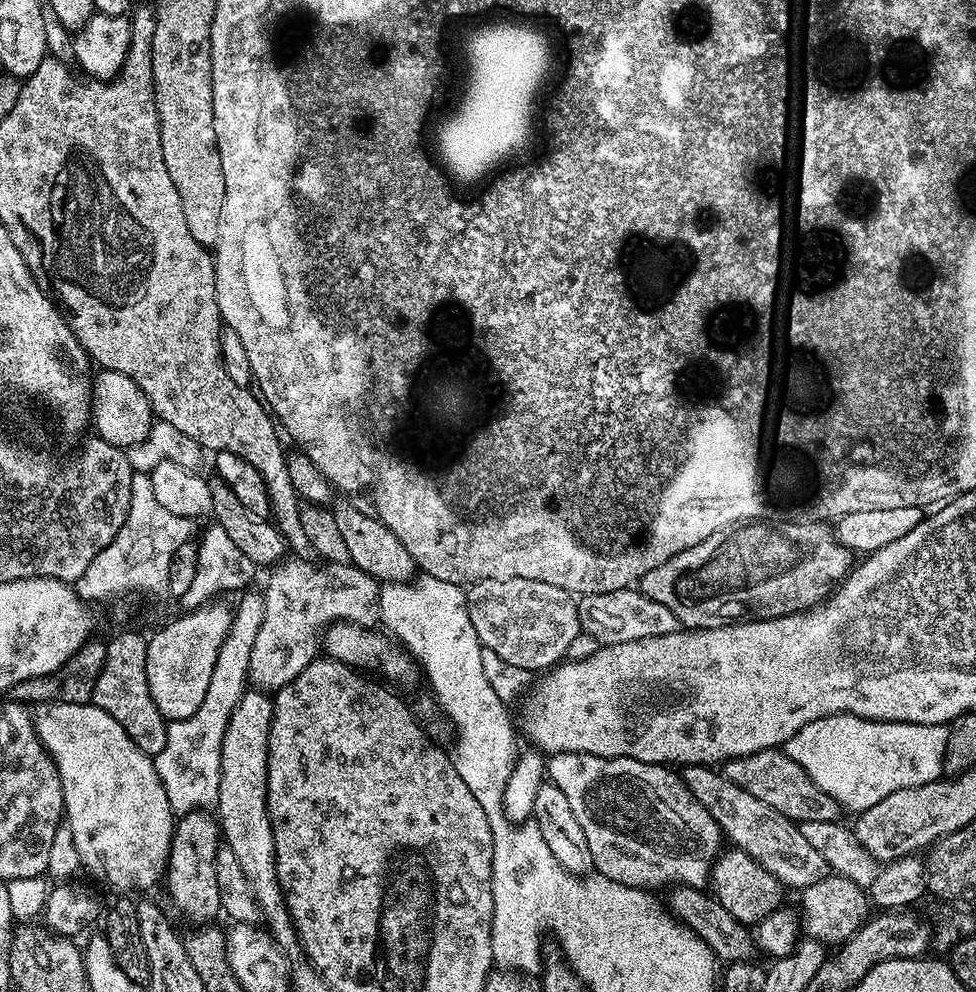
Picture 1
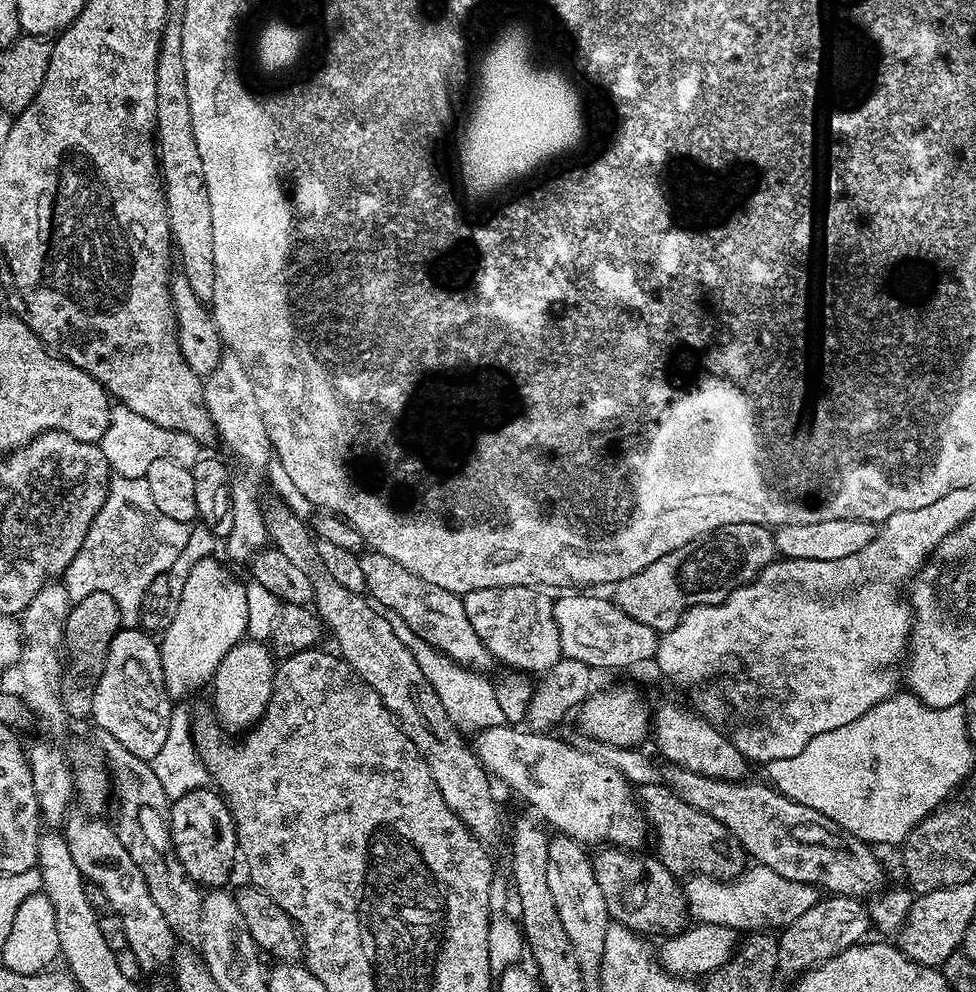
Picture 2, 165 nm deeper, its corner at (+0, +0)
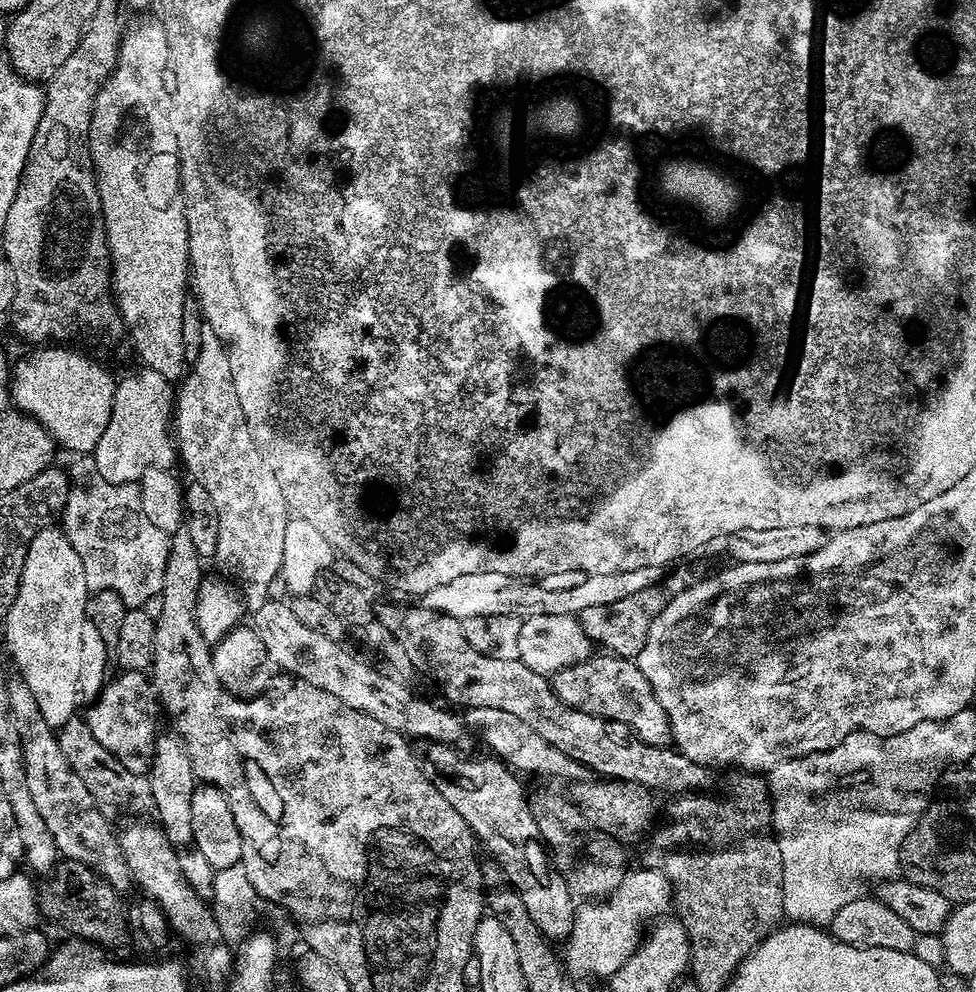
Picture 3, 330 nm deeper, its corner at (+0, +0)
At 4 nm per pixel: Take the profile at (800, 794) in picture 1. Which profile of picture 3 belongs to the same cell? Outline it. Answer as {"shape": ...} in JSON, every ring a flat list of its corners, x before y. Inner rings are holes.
{"shape":[[593,654,588,659,566,666,551,677,552,688,567,708,577,708,586,714,601,716,604,720,622,722,641,740,650,746,665,747,672,731,668,725,662,702,654,698,646,674,637,666,635,659,611,654]]}

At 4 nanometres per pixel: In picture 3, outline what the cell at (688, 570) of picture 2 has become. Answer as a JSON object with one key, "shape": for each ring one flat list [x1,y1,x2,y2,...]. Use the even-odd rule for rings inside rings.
{"shape":[[676,566,672,572,663,577,661,583,650,586,646,590,638,590,634,594,627,595,626,598,618,598,618,602,610,602,604,606,586,606,578,614,578,619,582,630,592,639,593,645,602,647,611,655,623,656,625,658,635,658,640,655,642,646,646,642,646,634,650,630,650,622,658,618,660,611,668,604,672,597,677,596,683,588,689,588,695,584,698,576,688,568]]}

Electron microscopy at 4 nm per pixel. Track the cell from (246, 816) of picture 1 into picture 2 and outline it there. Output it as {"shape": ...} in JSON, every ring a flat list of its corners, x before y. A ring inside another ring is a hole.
{"shape":[[245,638,228,651,222,662,218,662,218,670,213,674,210,685,213,708,211,711,225,733,247,733,262,718,270,702,277,661,272,660,273,649,267,647,267,643]]}

